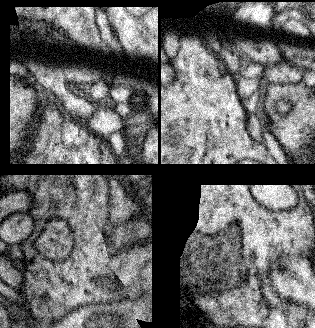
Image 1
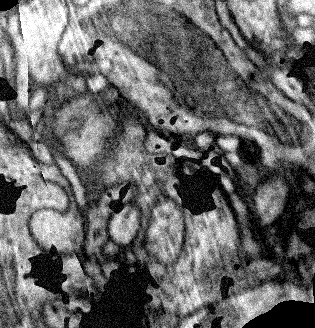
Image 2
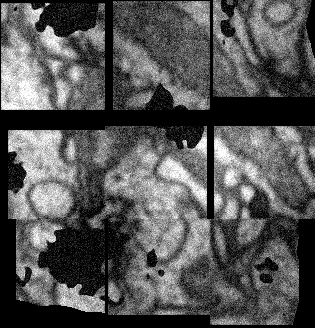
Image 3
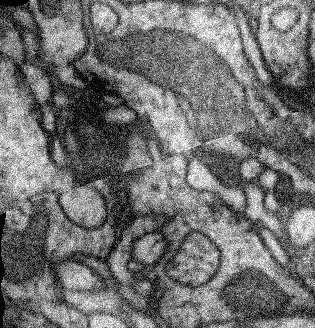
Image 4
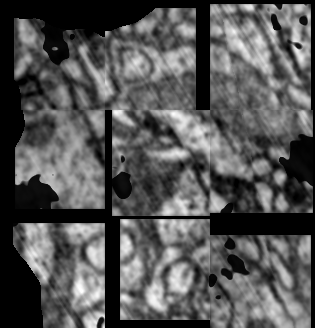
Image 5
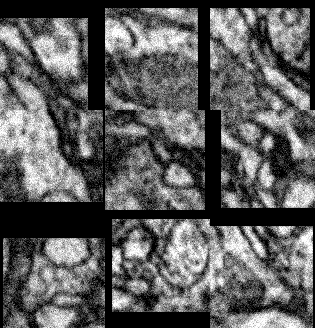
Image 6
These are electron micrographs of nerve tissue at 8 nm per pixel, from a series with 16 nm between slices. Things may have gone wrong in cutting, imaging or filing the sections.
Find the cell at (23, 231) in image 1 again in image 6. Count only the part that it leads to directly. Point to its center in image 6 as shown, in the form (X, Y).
(136, 245)

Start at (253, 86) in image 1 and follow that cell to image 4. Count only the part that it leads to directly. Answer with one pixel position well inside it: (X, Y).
(48, 115)

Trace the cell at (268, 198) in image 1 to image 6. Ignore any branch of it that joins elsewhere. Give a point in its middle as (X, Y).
(67, 248)

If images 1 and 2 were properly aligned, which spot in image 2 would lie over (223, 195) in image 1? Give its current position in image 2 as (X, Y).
(0, 228)

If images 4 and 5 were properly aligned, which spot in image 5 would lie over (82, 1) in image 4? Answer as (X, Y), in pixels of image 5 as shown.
(111, 48)

